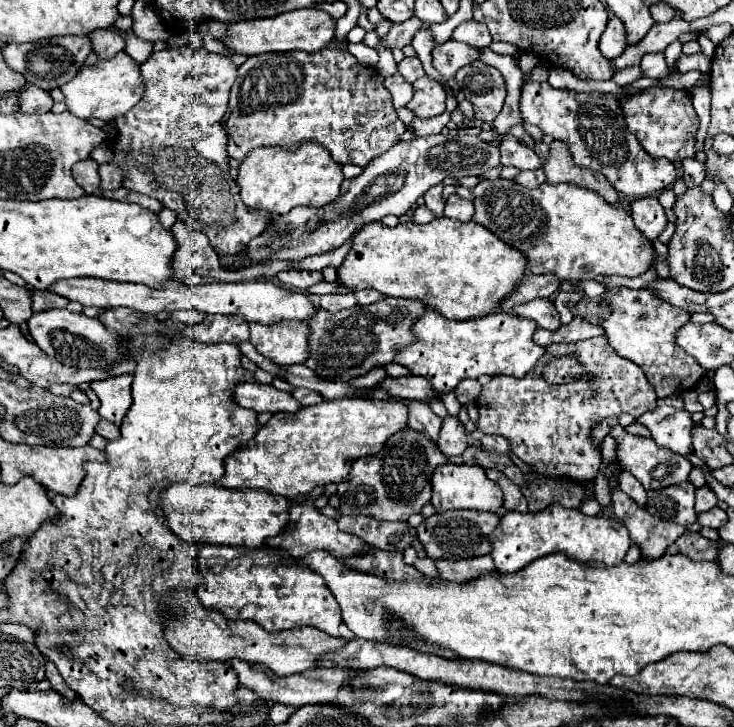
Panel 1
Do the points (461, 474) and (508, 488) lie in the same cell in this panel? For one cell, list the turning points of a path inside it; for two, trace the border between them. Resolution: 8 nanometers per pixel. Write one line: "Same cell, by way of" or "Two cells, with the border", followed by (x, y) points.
Two cells, with the border (485, 470), (486, 477), (488, 477), (490, 481), (493, 481), (495, 483), (495, 486), (500, 487), (500, 489), (502, 490), (502, 511)

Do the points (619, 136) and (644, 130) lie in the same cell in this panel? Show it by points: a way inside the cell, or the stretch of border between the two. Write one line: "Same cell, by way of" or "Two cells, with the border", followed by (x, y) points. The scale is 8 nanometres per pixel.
Two cells, with the border (623, 100), (621, 110), (624, 112), (625, 122), (628, 129), (640, 141), (644, 151), (652, 157), (666, 158), (677, 164)

